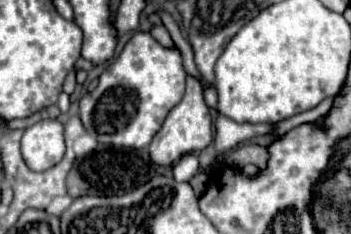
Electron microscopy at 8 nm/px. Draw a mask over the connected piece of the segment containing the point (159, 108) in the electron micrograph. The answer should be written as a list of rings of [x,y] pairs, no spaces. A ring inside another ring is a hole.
[[[137,32],[119,58],[103,70],[97,88],[81,98],[81,122],[101,144],[145,148],[161,128],[169,110],[183,98],[185,76],[187,72],[177,48],[163,48],[151,34]]]

